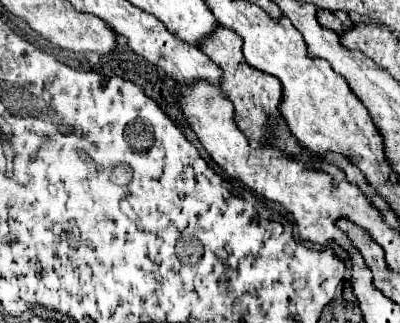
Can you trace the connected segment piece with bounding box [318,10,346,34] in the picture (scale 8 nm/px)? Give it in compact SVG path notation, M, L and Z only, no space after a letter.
M320 10L320 12L318 12L318 22L320 22L322 26L326 26L326 28L338 32L338 34L346 32L346 28L340 24L340 20L338 20L332 12L328 12L328 10Z

